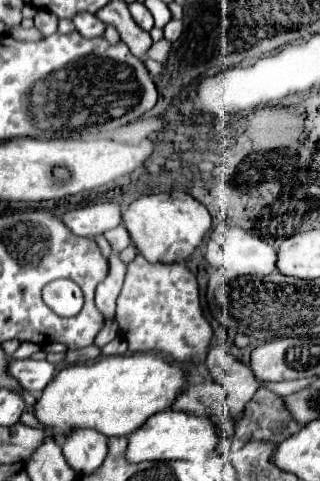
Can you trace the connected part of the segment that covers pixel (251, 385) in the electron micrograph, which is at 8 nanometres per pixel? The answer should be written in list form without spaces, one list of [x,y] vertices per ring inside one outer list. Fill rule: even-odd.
[[[214,347],[208,353],[206,365],[212,373],[212,377],[226,389],[226,405],[228,415],[232,421],[240,421],[240,413],[244,411],[244,405],[254,397],[258,389],[258,381],[250,367],[236,361],[224,347]]]

